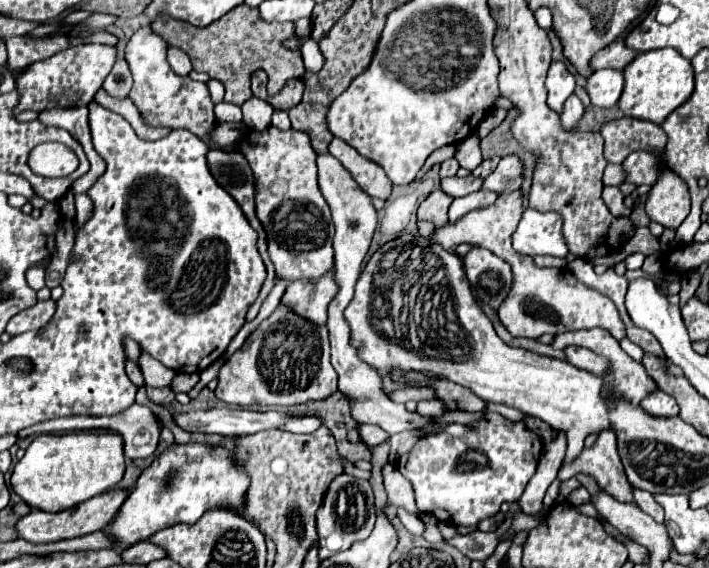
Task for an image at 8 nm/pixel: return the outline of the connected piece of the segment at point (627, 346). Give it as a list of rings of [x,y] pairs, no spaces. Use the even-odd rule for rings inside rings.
[[[623,338],[619,344],[621,344],[621,348],[625,350],[625,354],[631,356],[633,360],[637,360],[637,362],[641,362],[641,356],[645,356],[645,352],[643,352],[637,344],[633,344],[631,340],[627,340],[627,338]]]

